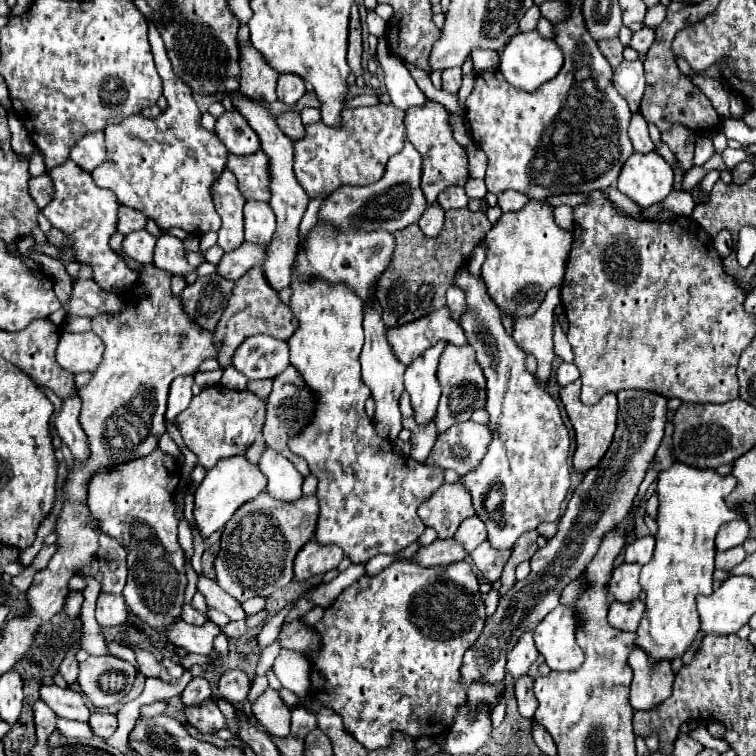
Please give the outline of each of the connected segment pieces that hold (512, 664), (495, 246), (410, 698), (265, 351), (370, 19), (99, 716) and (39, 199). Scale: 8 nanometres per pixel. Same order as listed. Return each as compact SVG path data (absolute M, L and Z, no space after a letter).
M527 630L521 634L519 642L515 644L515 648L509 654L507 660L507 672L513 674L513 678L519 678L519 674L527 674L529 666L537 660L539 652L533 644L533 630Z
M529 200L519 212L503 214L485 236L487 260L481 268L487 292L501 312L511 316L533 314L543 302L547 290L561 286L567 256L573 242L573 230L563 230L553 220L553 208L547 202Z
M399 558L375 576L363 574L355 584L345 588L335 598L335 602L331 606L325 608L323 618L313 626L315 632L319 632L319 636L321 636L321 644L319 644L317 652L311 652L307 656L309 662L311 662L311 690L309 690L307 696L315 698L321 706L335 710L335 714L339 714L341 720L343 720L345 732L351 734L367 750L387 748L393 740L393 732L401 732L409 738L419 738L419 736L433 736L435 738L435 736L439 736L441 732L447 732L453 726L453 722L457 718L457 710L465 704L467 690L459 682L459 668L463 664L461 660L463 660L465 650L479 638L479 634L485 626L485 620L487 620L487 614L485 614L485 604L483 604L481 594L479 594L479 582L477 582L477 576L475 576L469 562L461 560L461 562L439 566L439 568L425 568L425 566L421 566L421 564L417 564L409 558Z
M267 334L249 336L235 350L233 366L249 380L275 378L289 366L289 346L285 340Z
M367 14L367 28L371 34L377 34L377 36L383 36L385 32L385 22L377 16L377 14Z
M95 712L89 718L89 726L91 726L91 732L95 736L109 738L117 730L117 716L109 714L109 712Z
M47 174L31 178L29 180L29 194L33 196L35 204L43 210L53 198L53 182L51 182L51 178Z

